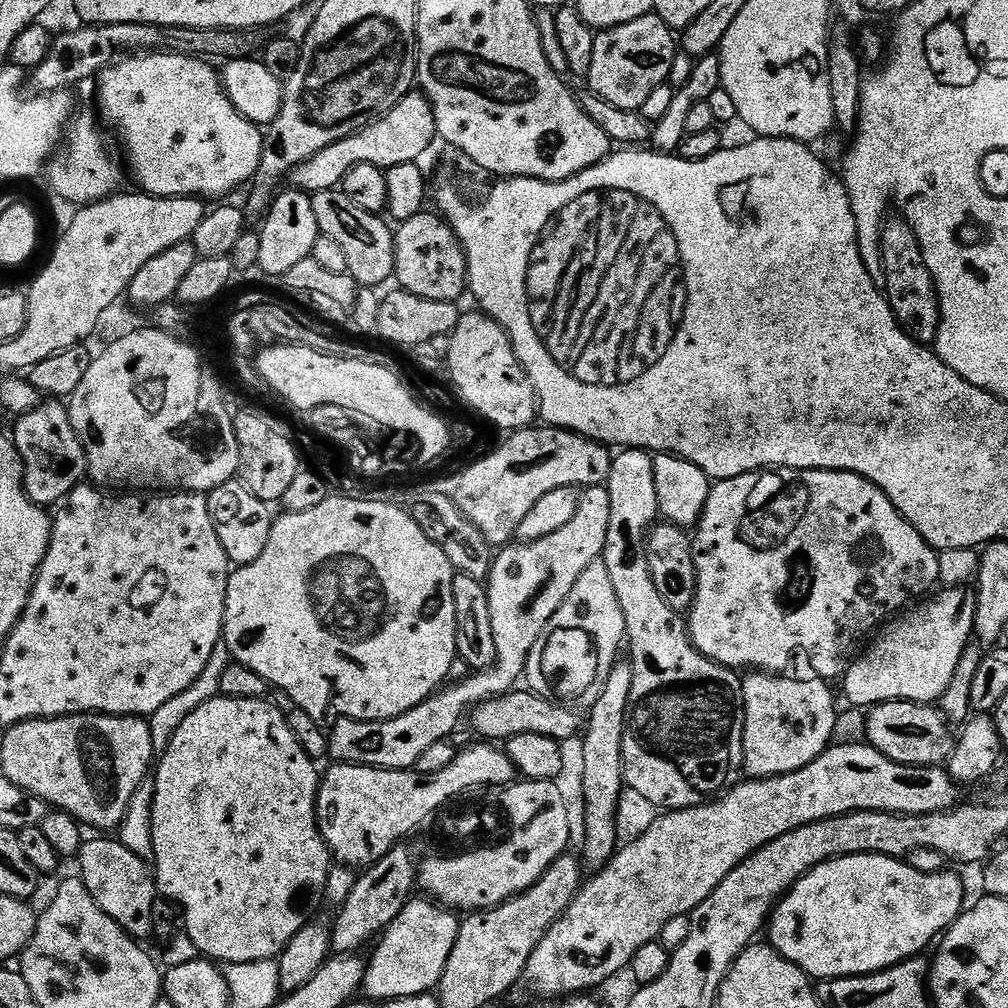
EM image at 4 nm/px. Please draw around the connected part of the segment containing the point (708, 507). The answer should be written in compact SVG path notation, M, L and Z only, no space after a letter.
M778 468L715 481L708 489L708 497L700 519L694 525L690 543L692 562L696 568L696 590L686 613L688 639L701 655L733 670L748 668L744 670L755 670L760 674L788 674L796 664L800 671L797 673L808 673L817 680L832 682L836 675L837 679L845 671L853 655L852 647L868 631L871 633L879 629L889 619L888 612L899 613L907 609L917 598L931 593L932 583L935 585L939 581L939 558L934 549L920 537L914 526L910 526L910 522L906 522L906 518L900 516L899 510L888 501L882 490L878 490L878 486L853 472L828 472L825 468Z

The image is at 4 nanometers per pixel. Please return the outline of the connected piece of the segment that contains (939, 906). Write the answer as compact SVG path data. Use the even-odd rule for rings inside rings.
M843 856L827 860L796 882L777 903L766 936L776 951L794 962L794 966L802 969L813 981L841 980L847 976L881 972L921 955L932 939L935 941L947 932L965 907L964 884L951 870L922 874L895 856Z

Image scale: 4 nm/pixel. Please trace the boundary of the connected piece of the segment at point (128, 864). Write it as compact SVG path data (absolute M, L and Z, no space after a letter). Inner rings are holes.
M87 839L80 848L79 877L96 904L136 940L148 937L154 928L154 900L158 889L149 865L119 839Z

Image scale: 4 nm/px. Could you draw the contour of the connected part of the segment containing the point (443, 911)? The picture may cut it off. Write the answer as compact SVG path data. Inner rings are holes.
M413 898L408 905L390 922L382 935L375 941L376 949L372 957L367 957L364 969L364 983L362 992L369 1001L383 1002L386 1000L397 1000L398 998L410 998L411 996L422 996L431 993L439 985L442 974L446 970L446 962L450 959L450 950L454 950L454 942L458 942L458 930L462 920L455 911L449 910L431 899Z

